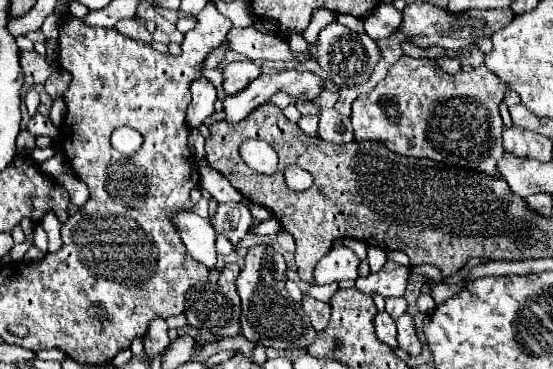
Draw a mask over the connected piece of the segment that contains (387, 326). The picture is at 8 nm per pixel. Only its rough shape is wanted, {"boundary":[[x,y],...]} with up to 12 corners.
{"boundary":[[385,311],[375,317],[375,333],[391,349],[395,321]]}

